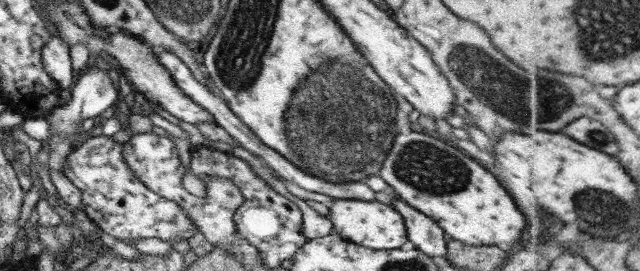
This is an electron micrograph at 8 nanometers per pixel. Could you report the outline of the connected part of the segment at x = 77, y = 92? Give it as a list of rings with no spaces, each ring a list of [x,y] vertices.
[[[92,64],[84,69],[75,78],[76,82],[72,86],[72,102],[64,105],[56,105],[48,114],[46,114],[46,121],[50,123],[50,138],[43,143],[44,147],[48,147],[50,152],[48,153],[49,169],[56,169],[56,171],[62,171],[64,165],[66,165],[66,155],[72,153],[78,146],[77,139],[79,135],[84,131],[82,128],[82,121],[84,119],[90,119],[90,117],[97,119],[103,111],[106,111],[110,105],[114,104],[118,99],[118,91],[115,89],[112,81],[109,77],[109,73],[106,70],[102,70]]]

